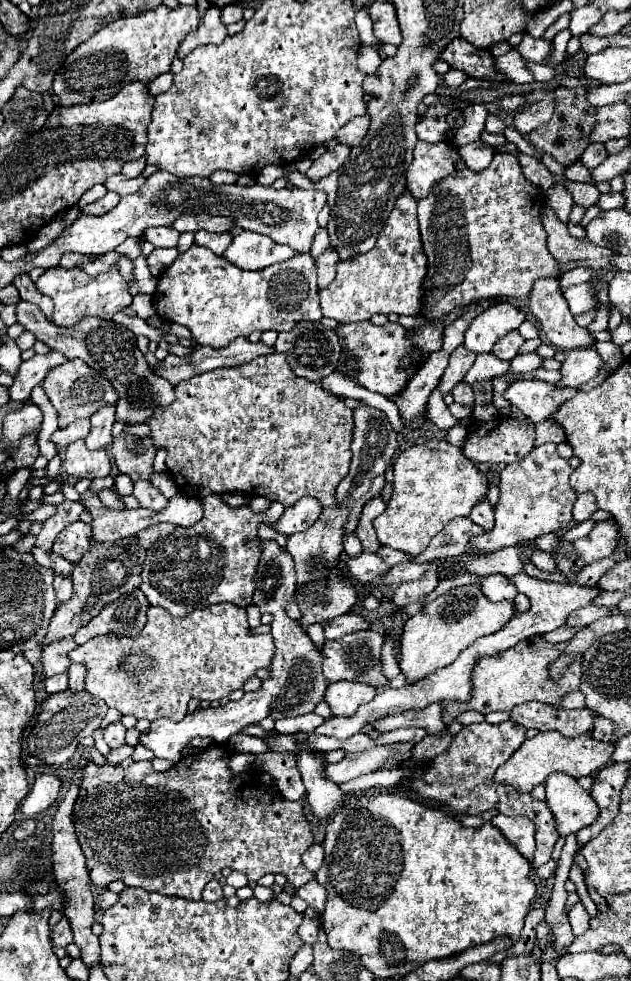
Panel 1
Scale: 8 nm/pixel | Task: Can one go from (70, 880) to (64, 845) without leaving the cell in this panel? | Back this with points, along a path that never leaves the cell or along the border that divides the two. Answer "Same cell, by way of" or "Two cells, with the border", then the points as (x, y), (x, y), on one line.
Same cell, by way of (67, 863)

